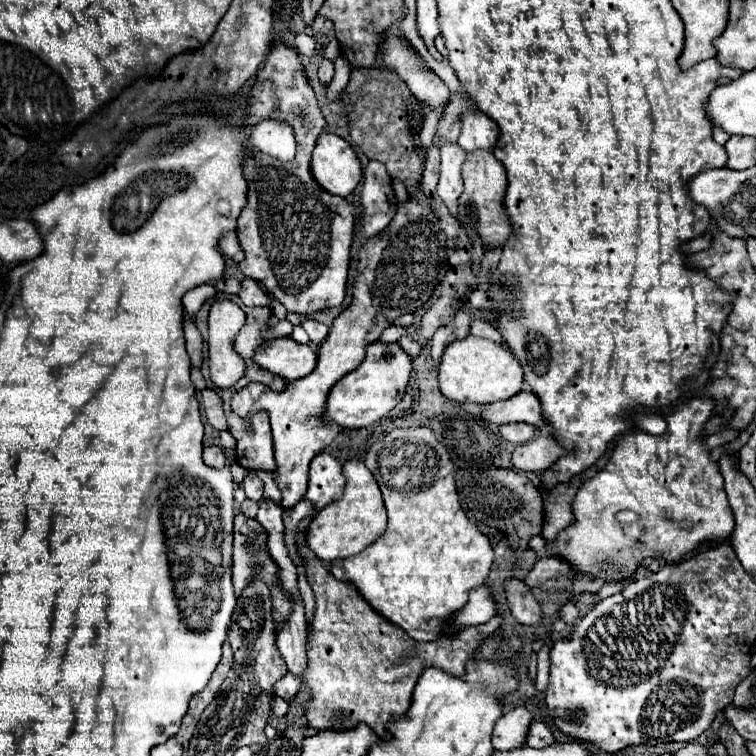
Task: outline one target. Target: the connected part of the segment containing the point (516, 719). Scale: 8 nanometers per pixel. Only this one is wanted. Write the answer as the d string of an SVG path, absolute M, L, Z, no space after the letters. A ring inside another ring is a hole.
M514 706L502 714L494 726L492 744L496 750L514 750L526 744L526 736L532 724L532 712L526 706Z

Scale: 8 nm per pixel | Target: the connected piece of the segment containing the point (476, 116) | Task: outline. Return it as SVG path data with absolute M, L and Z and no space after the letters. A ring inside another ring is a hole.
M480 110L468 112L468 116L462 118L462 132L458 136L458 144L462 144L466 152L474 150L492 152L498 144L498 138L500 138L498 126Z

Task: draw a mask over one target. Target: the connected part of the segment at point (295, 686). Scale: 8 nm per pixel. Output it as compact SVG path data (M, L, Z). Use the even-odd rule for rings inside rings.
M286 674L282 680L278 680L278 684L274 686L274 696L282 696L286 700L292 700L296 696L296 692L300 690L300 682L298 678Z

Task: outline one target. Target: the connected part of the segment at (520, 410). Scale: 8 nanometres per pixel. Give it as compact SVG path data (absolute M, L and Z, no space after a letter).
M518 392L510 400L494 402L492 406L484 406L482 418L486 422L494 424L506 424L506 422L526 422L542 430L550 430L550 424L546 422L542 414L540 398L534 396L534 392Z

